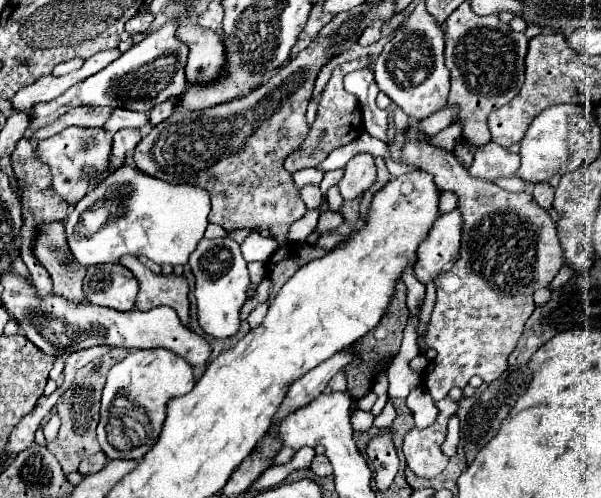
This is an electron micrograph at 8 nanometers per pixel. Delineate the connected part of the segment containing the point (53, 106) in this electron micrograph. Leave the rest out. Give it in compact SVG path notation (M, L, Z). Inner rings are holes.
M168 21L162 29L150 33L144 41L128 49L112 65L104 67L104 71L98 71L96 75L90 75L88 79L72 85L66 93L62 93L52 101L36 103L30 109L28 133L36 133L44 125L62 117L68 109L80 105L112 105L112 107L128 107L134 111L150 111L154 105L170 97L182 95L186 89L184 67L188 59L188 45L176 37L178 31L176 27L178 25L174 21Z

